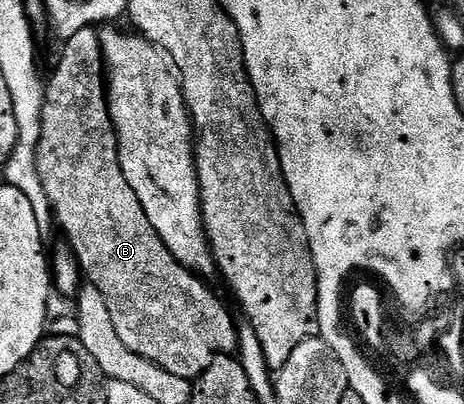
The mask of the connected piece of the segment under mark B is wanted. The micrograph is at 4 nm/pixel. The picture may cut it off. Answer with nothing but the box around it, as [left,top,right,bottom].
[36,26,237,381]

